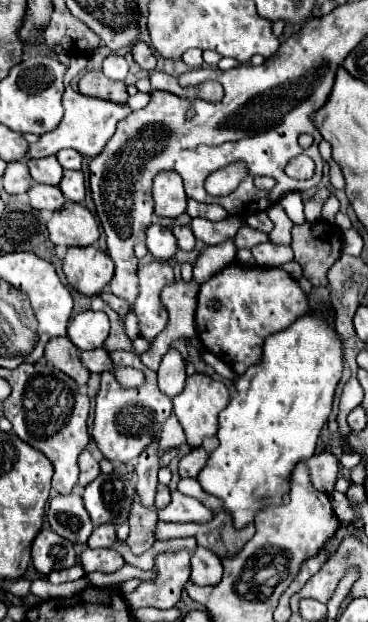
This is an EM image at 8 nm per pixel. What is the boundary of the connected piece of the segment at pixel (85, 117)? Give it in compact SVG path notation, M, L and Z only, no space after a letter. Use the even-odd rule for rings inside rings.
M66 87L64 91L64 99L62 99L62 105L64 105L64 119L60 121L60 125L42 135L38 143L30 145L30 155L28 157L48 157L48 155L54 155L58 153L60 149L76 149L78 153L86 155L86 157L96 157L104 145L110 141L110 137L114 135L116 131L116 125L118 121L122 121L124 117L128 117L132 113L132 109L124 103L114 103L114 101L106 101L106 99L96 99L96 97L86 97L82 93L76 93L72 91L70 87Z

